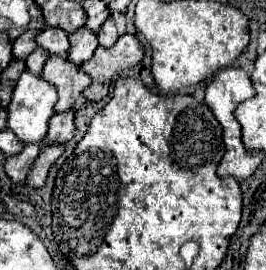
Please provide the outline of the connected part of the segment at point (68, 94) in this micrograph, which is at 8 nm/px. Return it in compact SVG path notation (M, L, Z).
M51 55L43 67L43 77L53 83L59 91L59 101L55 105L57 111L69 111L81 91L91 83L89 75L81 71L79 65L69 61L67 57L61 59L61 55Z

